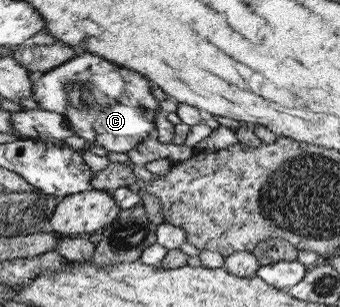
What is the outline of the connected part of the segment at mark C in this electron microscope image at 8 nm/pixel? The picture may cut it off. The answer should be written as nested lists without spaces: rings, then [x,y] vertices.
[[[81,51],[75,54],[74,58],[36,75],[32,81],[29,98],[34,100],[39,110],[64,115],[66,120],[71,122],[69,129],[73,134],[108,153],[128,153],[140,144],[141,140],[153,135],[154,115],[159,106],[159,102],[150,94],[150,84],[146,77]]]

